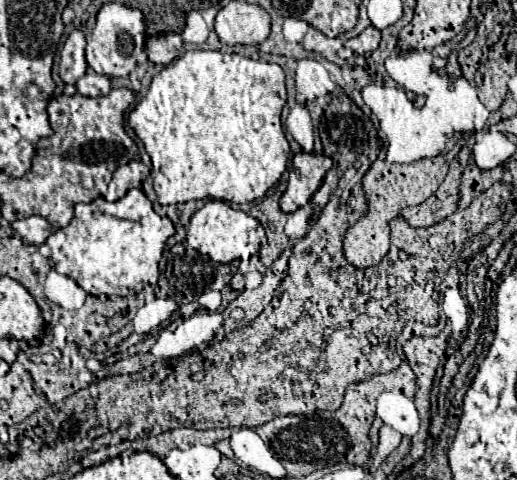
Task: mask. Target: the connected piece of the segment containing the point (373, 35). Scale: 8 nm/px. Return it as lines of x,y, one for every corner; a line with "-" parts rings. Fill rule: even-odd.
368,26
360,36
346,40
346,48
350,48
354,54
366,54
378,48
380,42
380,30
376,30
374,26

